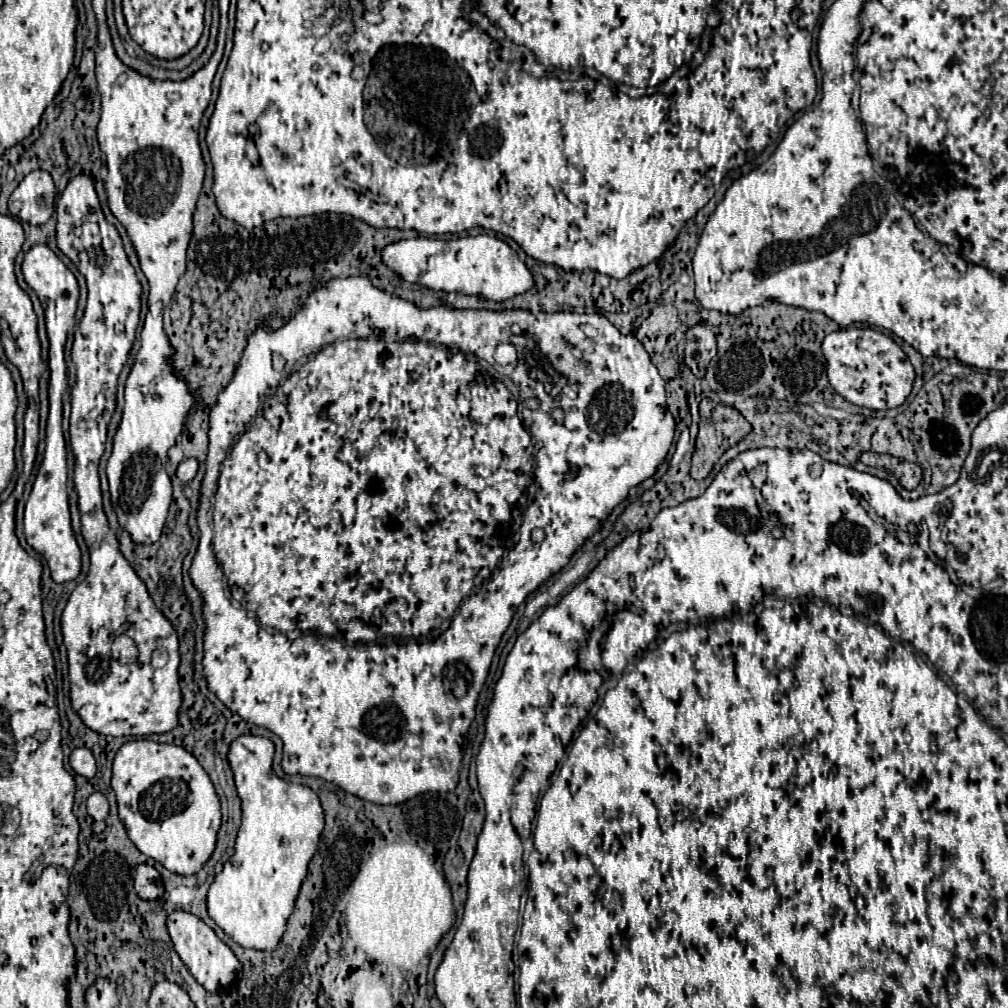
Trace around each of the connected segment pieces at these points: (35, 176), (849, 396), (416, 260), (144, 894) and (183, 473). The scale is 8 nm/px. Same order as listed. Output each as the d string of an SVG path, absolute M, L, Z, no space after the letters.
M32 170L16 186L8 200L8 210L30 226L44 224L54 214L56 186L46 170Z
M846 328L830 332L822 342L830 386L850 404L888 410L900 406L914 382L914 368L904 350L886 334L872 328Z
M480 234L452 240L438 238L408 238L398 240L382 248L382 260L402 280L432 288L436 292L460 292L468 296L480 296L492 302L504 302L518 294L524 294L534 286L534 276L526 268L524 260L504 240Z
M140 864L136 868L134 888L142 900L158 900L164 894L160 872L148 864Z
M186 458L184 462L180 462L176 474L184 484L188 484L196 476L196 472L198 472L198 460L196 458Z

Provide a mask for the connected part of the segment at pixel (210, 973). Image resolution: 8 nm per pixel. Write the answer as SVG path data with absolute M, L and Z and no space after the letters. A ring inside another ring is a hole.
M176 910L168 916L168 932L170 938L174 942L174 948L178 952L178 956L182 958L182 962L188 966L190 974L208 990L208 992L218 992L222 988L228 988L236 982L238 970L240 970L240 962L234 956L234 952L228 948L226 942L222 942L216 932L206 926L198 916L184 912L184 910Z

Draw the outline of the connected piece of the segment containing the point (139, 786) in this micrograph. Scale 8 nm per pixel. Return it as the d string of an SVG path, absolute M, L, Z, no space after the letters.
M154 740L126 742L114 758L112 788L118 798L120 820L142 854L182 876L202 870L216 848L222 812L210 776L190 752Z

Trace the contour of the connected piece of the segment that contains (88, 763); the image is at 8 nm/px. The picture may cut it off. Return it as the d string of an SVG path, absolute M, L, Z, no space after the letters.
M76 748L70 754L70 766L76 774L80 774L84 778L92 778L96 774L96 762L88 748Z

